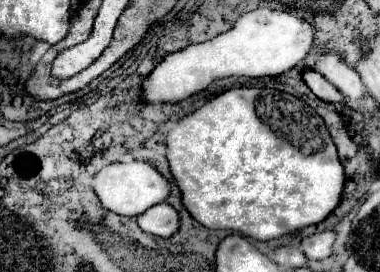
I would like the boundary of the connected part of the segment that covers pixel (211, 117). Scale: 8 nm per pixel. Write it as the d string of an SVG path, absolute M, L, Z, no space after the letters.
M231 88L231 90L225 90L223 94L207 100L195 112L183 116L171 128L171 132L167 134L165 144L167 144L169 170L175 178L175 184L181 190L183 206L189 210L191 218L201 222L205 228L233 230L233 232L237 232L241 236L249 236L253 240L271 240L271 238L279 238L279 236L297 232L305 226L323 222L341 200L341 192L343 192L343 184L345 184L345 172L343 172L343 166L339 162L337 148L335 148L335 144L333 144L333 140L331 140L331 136L325 128L325 122L309 104L305 104L303 100L299 100L299 98L295 98L287 92L279 92L279 90L273 90L273 88Z

